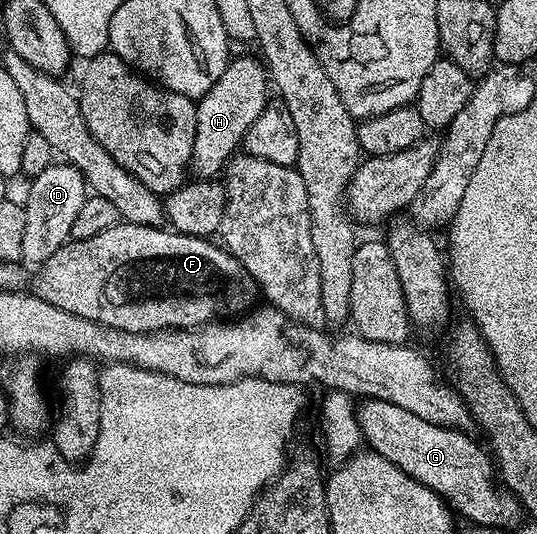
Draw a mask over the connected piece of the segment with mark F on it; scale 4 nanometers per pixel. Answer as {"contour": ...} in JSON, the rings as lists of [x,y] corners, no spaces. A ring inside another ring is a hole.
{"contour":[[[120,221],[113,229],[105,229],[105,233],[97,233],[97,237],[85,237],[84,239],[71,239],[49,261],[38,264],[35,280],[32,281],[30,290],[41,301],[49,301],[49,305],[57,305],[57,309],[65,309],[65,313],[73,313],[77,317],[85,317],[94,323],[100,323],[106,327],[112,327],[118,331],[129,333],[145,333],[150,331],[186,331],[192,327],[204,327],[207,323],[226,320],[228,317],[238,317],[254,308],[257,300],[257,286],[250,273],[240,265],[218,242],[207,237],[197,235],[182,235],[180,231],[164,229],[163,227],[146,227]]]}

